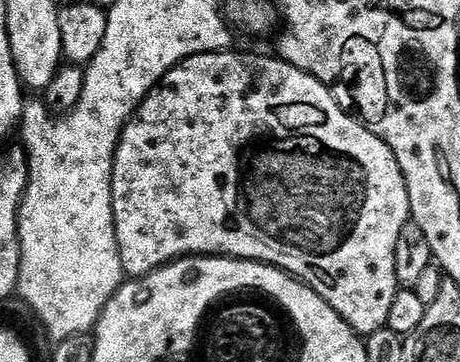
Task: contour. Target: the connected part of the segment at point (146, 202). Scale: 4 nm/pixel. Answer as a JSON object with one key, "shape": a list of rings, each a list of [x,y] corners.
{"shape":[[[234,53],[197,54],[185,58],[159,80],[158,87],[143,100],[124,128],[122,140],[114,153],[112,172],[114,231],[123,271],[131,279],[142,278],[161,266],[191,256],[225,256],[263,262],[313,283],[313,287],[332,296],[336,303],[343,303],[349,312],[350,322],[359,330],[373,330],[376,333],[386,326],[388,312],[400,289],[396,280],[396,240],[400,240],[404,224],[411,221],[408,188],[400,172],[400,164],[396,164],[384,140],[376,137],[369,126],[351,111],[342,110],[330,87],[320,80],[290,62]]]}

